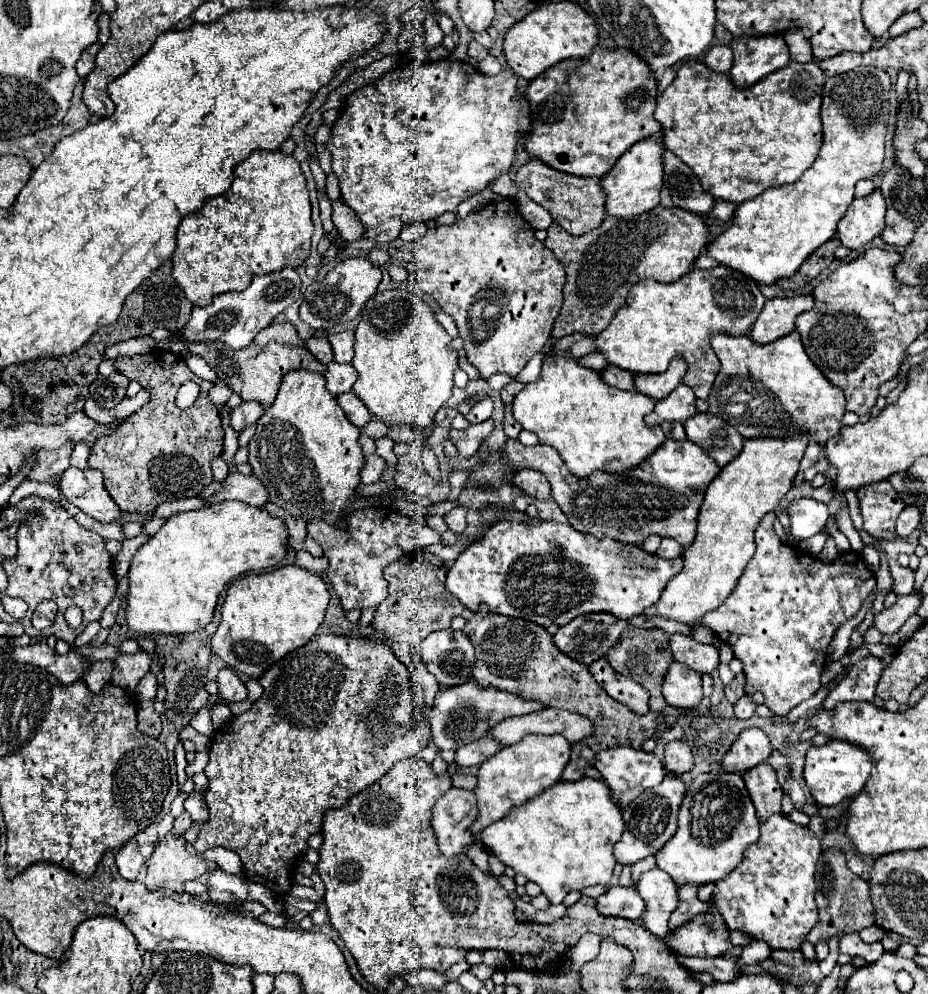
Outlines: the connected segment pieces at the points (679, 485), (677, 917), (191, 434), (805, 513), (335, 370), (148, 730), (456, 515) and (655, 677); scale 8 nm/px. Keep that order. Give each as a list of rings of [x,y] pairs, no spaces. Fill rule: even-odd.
[[[509,438],[503,446],[503,454],[513,472],[533,468],[547,476],[553,500],[559,504],[575,530],[589,532],[597,538],[613,536],[615,540],[629,544],[643,544],[647,536],[657,534],[661,538],[669,536],[677,540],[683,548],[695,540],[697,514],[705,488],[721,470],[713,464],[711,456],[705,456],[705,452],[689,440],[665,440],[651,456],[629,472],[611,474],[597,470],[587,478],[573,476],[559,452],[549,446],[525,446],[519,440]]]
[[[681,886],[679,888],[679,898],[681,898],[681,904],[679,908],[673,912],[673,916],[669,918],[669,928],[671,932],[679,926],[683,926],[685,922],[689,922],[693,916],[697,916],[699,912],[707,910],[707,904],[701,902],[697,898],[697,888],[695,886]]]
[[[157,348],[147,354],[139,354],[139,356],[131,356],[131,358],[117,356],[115,372],[127,376],[129,380],[137,380],[143,388],[147,388],[151,392],[151,398],[147,404],[143,404],[143,408],[139,408],[125,422],[121,422],[113,434],[103,436],[101,440],[97,440],[93,444],[91,456],[89,456],[89,468],[99,468],[103,472],[105,488],[107,488],[109,496],[121,508],[121,512],[127,512],[127,514],[137,512],[137,514],[151,516],[161,502],[195,498],[207,484],[213,482],[211,460],[223,454],[223,428],[219,422],[219,412],[217,412],[215,404],[207,398],[207,392],[213,384],[197,378],[187,368],[183,358],[175,356],[173,352],[165,352],[165,350],[157,350]],[[187,380],[197,382],[201,392],[193,406],[181,410],[175,404],[175,396],[177,396],[179,386],[185,384]]]
[[[813,498],[793,500],[785,510],[791,520],[791,534],[797,540],[805,540],[821,532],[827,518],[831,516],[829,508],[823,502],[817,502]]]
[[[329,362],[327,372],[325,372],[325,378],[327,378],[327,390],[331,394],[339,396],[339,394],[351,390],[351,386],[357,380],[357,372],[355,372],[355,368],[351,364]]]
[[[141,702],[139,710],[137,710],[137,722],[141,728],[141,732],[145,732],[147,736],[157,738],[161,734],[161,716],[155,712],[153,702]]]
[[[459,506],[445,514],[445,522],[453,534],[463,534],[463,530],[467,528],[467,506]]]
[[[627,628],[627,630],[623,630],[619,640],[607,652],[607,662],[611,664],[611,668],[615,668],[615,672],[619,672],[621,676],[629,676],[631,680],[635,680],[637,684],[641,684],[643,688],[647,688],[651,692],[649,706],[653,712],[665,710],[667,704],[661,694],[661,686],[663,686],[667,666],[673,662],[673,654],[669,650],[669,636],[663,630],[659,630],[659,628],[651,628],[651,630]]]

